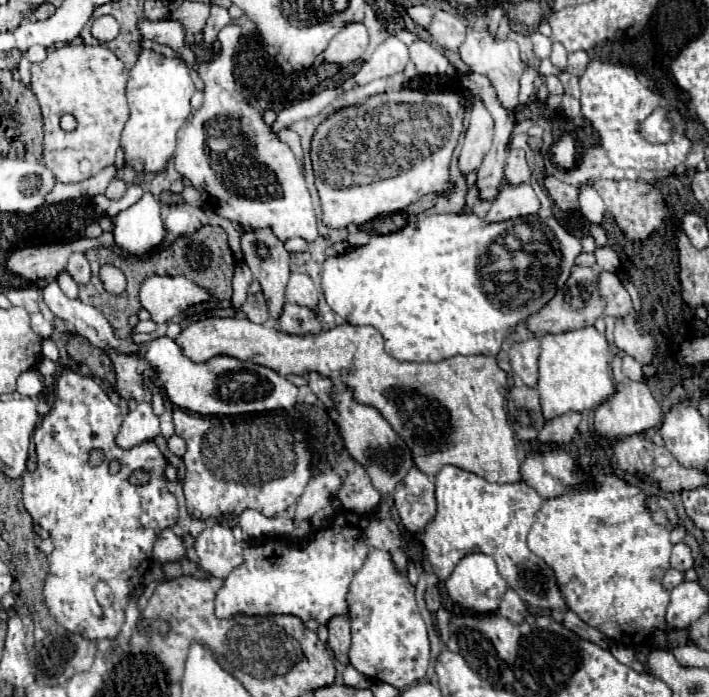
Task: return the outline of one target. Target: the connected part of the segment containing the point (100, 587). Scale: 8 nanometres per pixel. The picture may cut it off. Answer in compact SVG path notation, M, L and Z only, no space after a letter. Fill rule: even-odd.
M97 582L95 586L95 596L97 596L97 602L101 608L107 608L113 604L113 594L111 594L111 588L105 584L105 582Z

